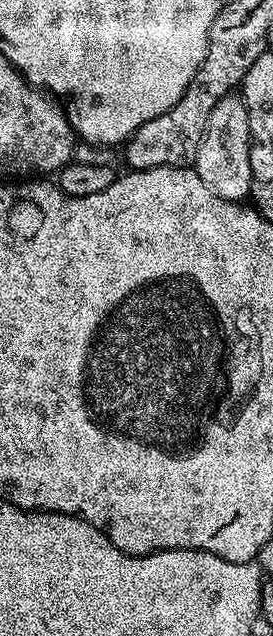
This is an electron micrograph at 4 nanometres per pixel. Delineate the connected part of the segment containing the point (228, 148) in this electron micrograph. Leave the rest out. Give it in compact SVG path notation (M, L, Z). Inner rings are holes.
M231 93L216 103L208 113L206 128L200 141L200 149L192 164L195 173L204 181L216 197L233 203L242 203L251 198L252 161L250 160L250 122L248 109L241 94Z

